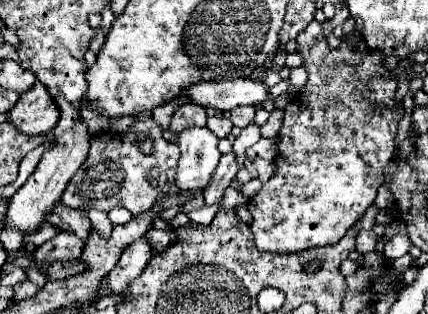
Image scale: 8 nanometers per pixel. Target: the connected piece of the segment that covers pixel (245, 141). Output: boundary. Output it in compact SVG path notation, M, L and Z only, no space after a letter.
M250 124L246 126L240 136L234 140L234 154L236 154L236 160L238 160L238 166L244 168L244 162L246 162L246 156L244 156L244 150L252 144L256 144L260 140L260 128L256 124Z

